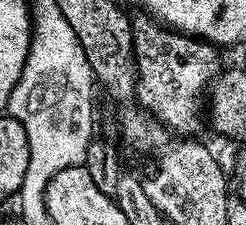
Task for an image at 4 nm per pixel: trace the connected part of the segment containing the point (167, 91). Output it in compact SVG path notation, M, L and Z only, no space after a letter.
M148 16L140 17L132 19L133 55L137 65L136 101L174 135L196 135L201 126L201 93L210 89L219 73L218 47L192 34L178 34Z

